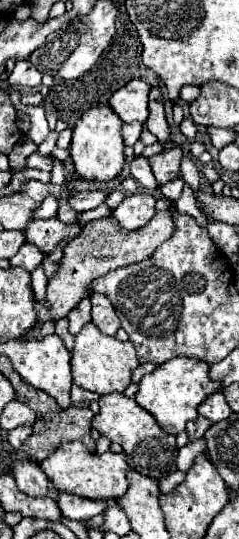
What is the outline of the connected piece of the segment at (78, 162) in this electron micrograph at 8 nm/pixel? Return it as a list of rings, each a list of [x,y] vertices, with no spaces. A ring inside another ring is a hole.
[[[106,104],[96,106],[92,110],[86,110],[80,120],[74,124],[72,130],[72,144],[70,144],[70,156],[74,162],[76,172],[86,178],[86,180],[96,180],[96,182],[108,182],[114,180],[124,166],[124,142],[120,136],[122,128],[120,116],[114,116],[112,108]]]

